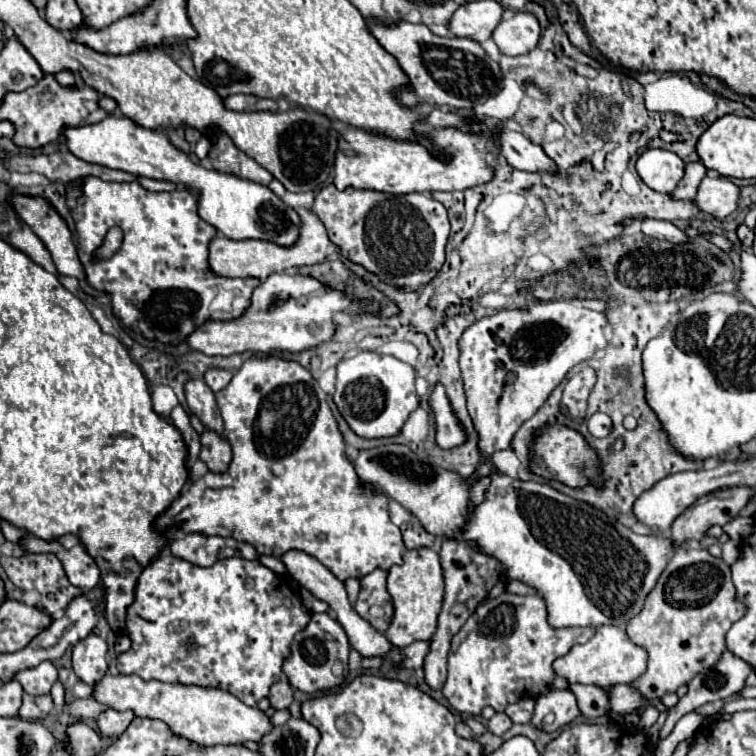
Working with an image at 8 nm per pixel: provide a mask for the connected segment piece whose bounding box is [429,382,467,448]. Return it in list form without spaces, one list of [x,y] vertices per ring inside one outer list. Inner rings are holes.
[[[441,382],[435,384],[431,398],[429,398],[429,406],[435,418],[435,442],[439,448],[455,448],[465,444],[467,440],[467,432],[461,424],[461,420],[457,418],[455,410],[451,408],[449,396],[445,392],[445,386]]]

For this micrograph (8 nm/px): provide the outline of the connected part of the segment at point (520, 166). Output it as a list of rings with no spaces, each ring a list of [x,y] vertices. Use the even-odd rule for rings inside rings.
[[[503,126],[501,134],[501,154],[517,170],[525,172],[549,172],[557,174],[557,164],[543,152],[543,148],[531,142],[525,134]]]

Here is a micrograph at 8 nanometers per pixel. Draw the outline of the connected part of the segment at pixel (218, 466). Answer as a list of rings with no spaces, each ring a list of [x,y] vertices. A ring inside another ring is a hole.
[[[205,430],[201,436],[201,454],[199,458],[207,464],[207,468],[215,474],[221,474],[229,468],[231,462],[231,450],[229,450],[229,442],[225,438],[221,438],[219,434]]]

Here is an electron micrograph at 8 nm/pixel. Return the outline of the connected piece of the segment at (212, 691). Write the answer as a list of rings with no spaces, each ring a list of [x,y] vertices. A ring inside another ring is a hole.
[[[105,674],[93,686],[93,698],[113,710],[133,710],[139,718],[163,720],[173,734],[181,734],[201,746],[215,744],[243,744],[247,740],[261,740],[273,730],[273,724],[265,712],[251,708],[237,700],[233,694],[217,688],[165,684],[159,680],[141,680],[139,676],[113,676]]]

